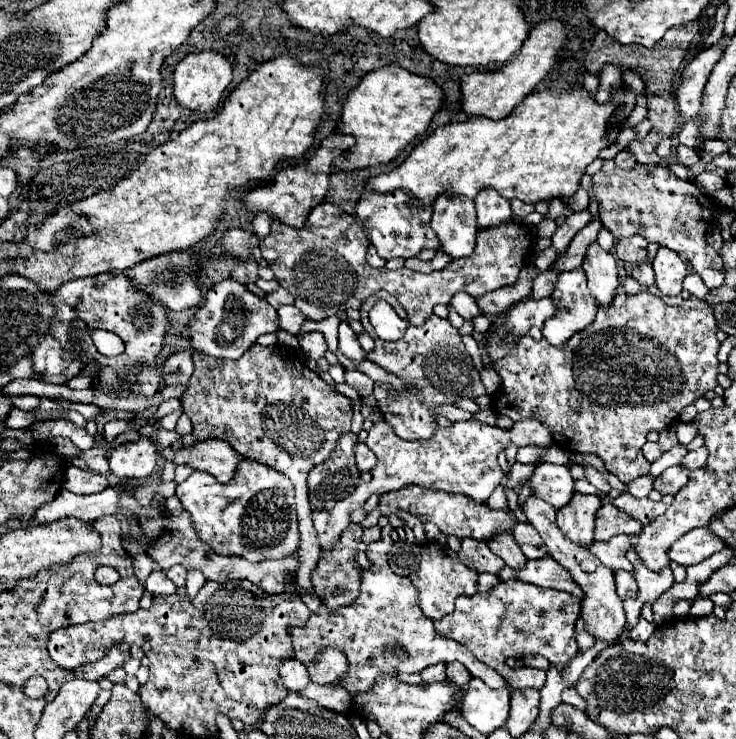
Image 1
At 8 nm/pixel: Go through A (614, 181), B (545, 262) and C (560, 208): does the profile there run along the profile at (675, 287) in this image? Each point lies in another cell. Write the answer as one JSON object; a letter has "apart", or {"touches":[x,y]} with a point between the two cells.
{"A":{"touches":[676,252]},"B":"apart","C":"apart"}

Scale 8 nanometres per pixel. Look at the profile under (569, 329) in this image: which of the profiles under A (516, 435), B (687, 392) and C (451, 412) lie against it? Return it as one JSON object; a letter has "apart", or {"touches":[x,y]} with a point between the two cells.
{"A":"apart","B":{"touches":[574,335]},"C":"apart"}

